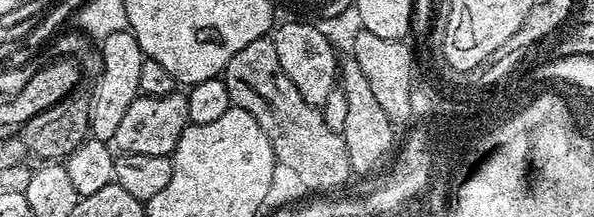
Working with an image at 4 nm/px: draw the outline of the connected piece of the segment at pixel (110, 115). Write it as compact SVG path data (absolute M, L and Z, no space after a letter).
M126 29L119 33L111 33L100 40L103 69L97 79L92 80L90 99L89 133L94 139L112 141L127 109L139 98L139 65L146 59L141 51L139 41L132 31Z

